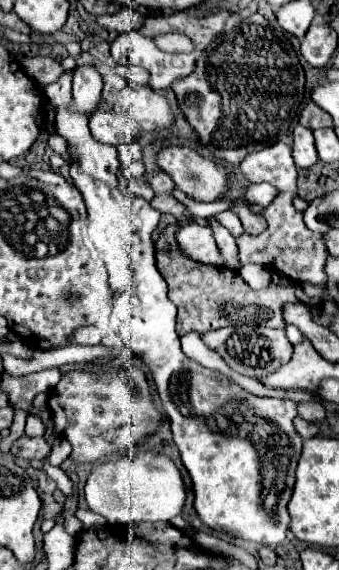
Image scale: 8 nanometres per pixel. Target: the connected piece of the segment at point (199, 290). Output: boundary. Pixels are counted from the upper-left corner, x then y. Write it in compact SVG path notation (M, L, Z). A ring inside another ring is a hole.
M171 224L169 230L161 232L159 240L155 242L155 248L157 248L157 268L169 286L167 296L179 310L177 314L179 336L187 332L205 334L209 330L217 330L231 324L259 324L273 328L287 326L287 322L283 320L283 306L287 302L297 302L293 286L269 284L263 290L251 290L235 270L193 262L181 254L179 244L175 240L177 230L179 224Z

